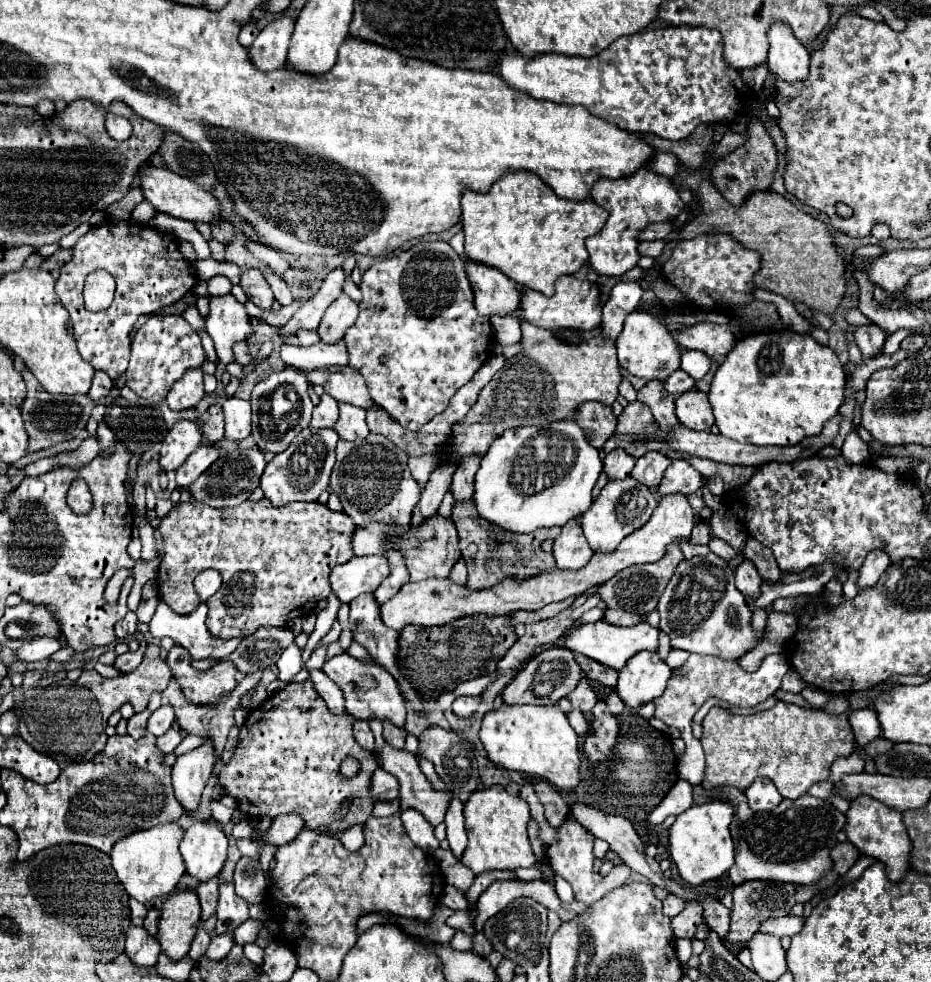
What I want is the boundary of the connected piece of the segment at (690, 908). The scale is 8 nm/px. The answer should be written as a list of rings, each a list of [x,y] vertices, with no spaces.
[[[695,899],[687,901],[687,907],[675,919],[671,919],[671,927],[673,927],[673,933],[677,939],[679,937],[693,939],[695,931],[701,923],[703,923],[703,903],[695,901]]]

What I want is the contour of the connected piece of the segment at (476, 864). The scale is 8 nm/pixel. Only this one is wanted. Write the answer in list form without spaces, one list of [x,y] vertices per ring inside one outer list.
[[[501,785],[477,789],[469,795],[463,813],[469,845],[461,857],[461,865],[469,867],[475,875],[487,869],[517,869],[537,865],[537,857],[533,855],[527,837],[527,821],[531,819],[529,805],[519,795],[507,793]]]

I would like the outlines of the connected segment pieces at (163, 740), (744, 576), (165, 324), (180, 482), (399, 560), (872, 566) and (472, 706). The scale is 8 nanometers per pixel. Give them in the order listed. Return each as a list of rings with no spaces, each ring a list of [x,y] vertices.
[[[175,723],[165,735],[161,735],[157,739],[157,747],[163,751],[163,753],[173,753],[173,749],[183,741],[183,731],[181,727]]]
[[[743,559],[739,563],[739,567],[735,569],[735,585],[737,589],[745,595],[745,597],[753,597],[759,593],[759,585],[761,585],[761,577],[755,569],[755,565],[749,559]]]
[[[151,315],[145,325],[141,325],[133,337],[131,343],[131,359],[127,367],[127,385],[131,391],[135,391],[139,397],[149,401],[163,401],[171,389],[171,385],[191,367],[199,367],[205,361],[205,351],[201,347],[199,335],[185,323],[181,315]]]
[[[201,443],[199,449],[187,457],[187,461],[175,471],[177,475],[177,487],[185,489],[187,485],[191,485],[191,481],[195,481],[213,461],[217,461],[217,457],[221,455],[221,447],[215,443]]]
[[[393,551],[393,553],[389,553],[387,559],[389,559],[389,565],[391,565],[391,575],[389,575],[389,577],[379,585],[379,589],[373,593],[379,603],[389,601],[389,599],[409,581],[409,573],[407,573],[407,567],[405,567],[403,557],[399,557],[399,553]]]
[[[875,549],[867,555],[863,567],[861,567],[861,575],[859,575],[859,589],[863,587],[871,587],[875,585],[875,581],[879,581],[879,577],[885,573],[885,569],[891,565],[891,559],[887,555],[885,549]]]
[[[459,697],[459,699],[455,699],[451,709],[457,715],[471,715],[477,709],[477,703],[479,703],[479,697]]]

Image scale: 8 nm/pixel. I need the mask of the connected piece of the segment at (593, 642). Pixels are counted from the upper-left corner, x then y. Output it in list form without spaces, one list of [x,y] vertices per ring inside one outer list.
[[[601,619],[595,623],[573,623],[571,627],[567,627],[561,643],[575,653],[581,653],[593,661],[599,661],[599,663],[619,671],[625,665],[625,661],[631,659],[635,653],[639,653],[643,649],[657,651],[657,637],[659,637],[659,629],[651,627],[647,621],[633,625],[633,627],[615,627]]]

